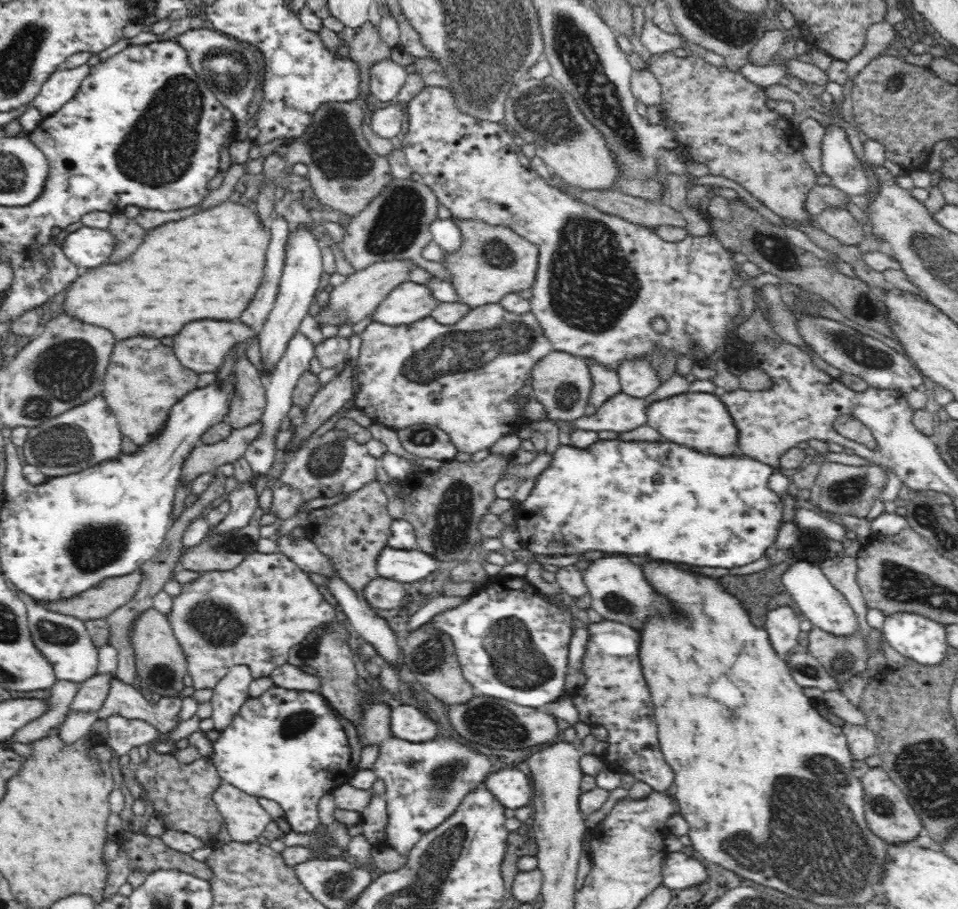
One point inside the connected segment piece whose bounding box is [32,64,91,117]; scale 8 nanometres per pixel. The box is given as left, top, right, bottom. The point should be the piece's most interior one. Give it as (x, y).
(61, 87)

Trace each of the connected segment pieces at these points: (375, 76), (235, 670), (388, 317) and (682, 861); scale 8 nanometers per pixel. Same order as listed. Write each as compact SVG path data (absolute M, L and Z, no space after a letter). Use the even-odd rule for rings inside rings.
M388 58L378 61L370 68L370 92L382 102L391 101L399 94L406 78L408 74L405 68L394 60Z
M246 665L231 666L213 689L211 706L212 720L215 730L221 731L228 727L238 714L239 708L249 698L249 688L252 682L250 667Z
M408 280L386 295L375 308L373 320L388 325L416 323L430 315L436 304L428 285Z
M667 852L662 862L663 885L673 890L692 888L708 880L706 867L682 852Z

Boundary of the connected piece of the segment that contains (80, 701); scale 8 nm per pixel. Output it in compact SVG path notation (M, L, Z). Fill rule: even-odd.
M94 674L89 680L80 684L78 693L74 701L70 702L70 708L66 714L78 711L96 711L102 708L104 701L108 697L110 682L114 678L106 674Z

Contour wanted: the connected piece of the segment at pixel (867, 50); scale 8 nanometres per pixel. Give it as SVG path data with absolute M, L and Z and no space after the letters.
M888 21L876 22L876 24L868 26L864 48L856 56L846 61L847 74L850 79L856 78L862 69L872 63L874 58L878 58L884 50L888 50L894 44L896 35L894 25Z

